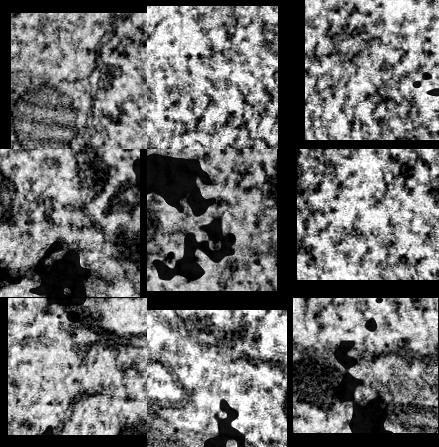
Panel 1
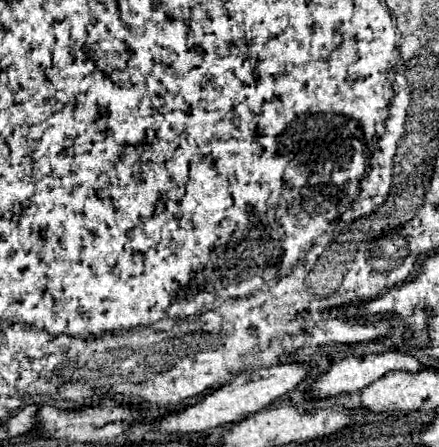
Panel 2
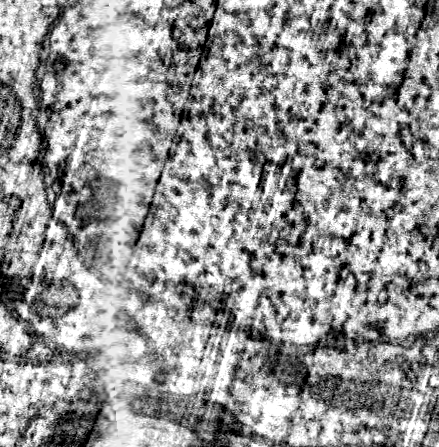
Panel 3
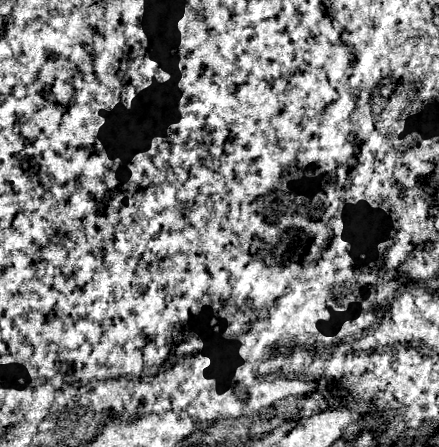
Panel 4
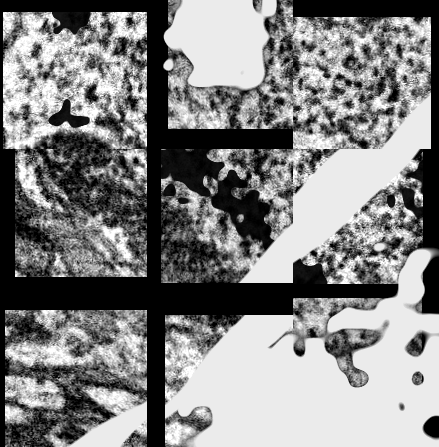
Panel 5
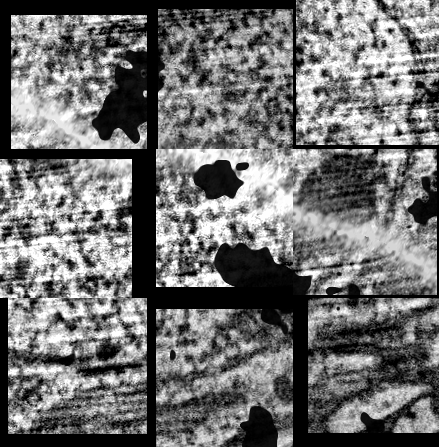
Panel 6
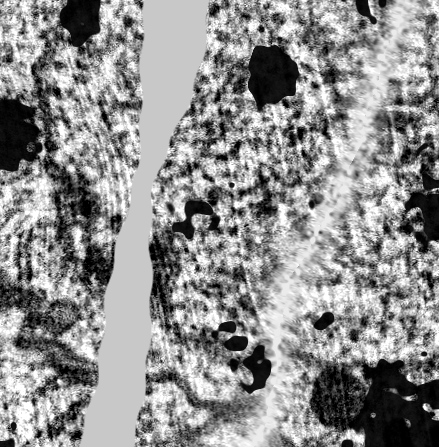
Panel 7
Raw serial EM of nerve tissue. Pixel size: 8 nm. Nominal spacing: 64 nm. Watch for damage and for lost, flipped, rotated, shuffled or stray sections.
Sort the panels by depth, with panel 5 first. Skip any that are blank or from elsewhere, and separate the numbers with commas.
5, 2, 6, 4, 3, 1, 7

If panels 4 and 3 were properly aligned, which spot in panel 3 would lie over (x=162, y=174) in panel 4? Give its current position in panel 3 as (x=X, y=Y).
(x=229, y=145)

